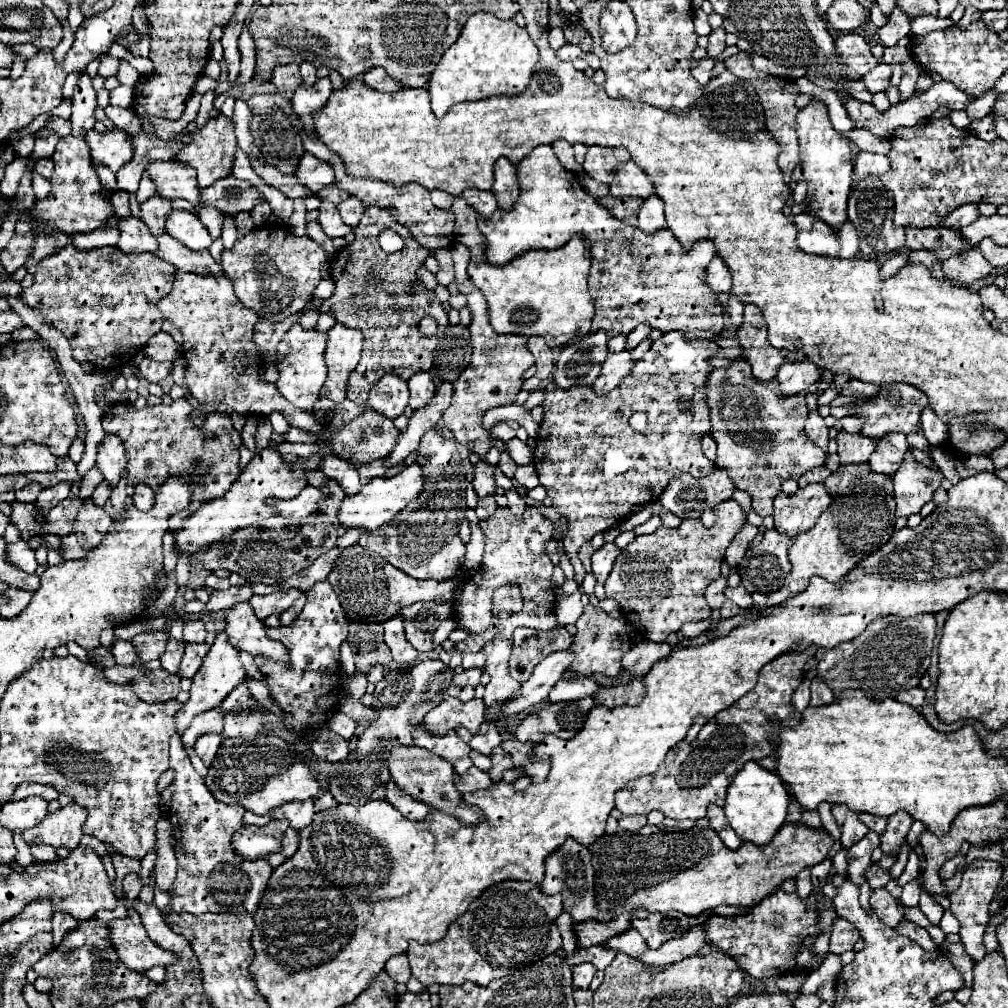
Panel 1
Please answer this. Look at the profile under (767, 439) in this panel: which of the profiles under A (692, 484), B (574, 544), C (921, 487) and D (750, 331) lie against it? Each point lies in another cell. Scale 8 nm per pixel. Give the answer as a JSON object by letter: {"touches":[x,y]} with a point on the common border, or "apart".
{"A":{"touches":[727,475]},"B":{"touches":[707,401]},"C":"apart","D":{"touches":[752,372]}}

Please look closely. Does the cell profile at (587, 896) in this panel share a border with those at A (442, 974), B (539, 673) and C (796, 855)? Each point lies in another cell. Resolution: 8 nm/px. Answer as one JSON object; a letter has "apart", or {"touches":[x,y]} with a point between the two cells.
{"A":{"touches":[551,895]},"B":"apart","C":{"touches":[595,885]}}

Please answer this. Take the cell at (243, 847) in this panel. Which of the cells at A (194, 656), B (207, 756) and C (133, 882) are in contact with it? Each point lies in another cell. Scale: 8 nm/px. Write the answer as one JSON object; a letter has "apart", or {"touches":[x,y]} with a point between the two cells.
{"A":"apart","B":"apart","C":"apart"}

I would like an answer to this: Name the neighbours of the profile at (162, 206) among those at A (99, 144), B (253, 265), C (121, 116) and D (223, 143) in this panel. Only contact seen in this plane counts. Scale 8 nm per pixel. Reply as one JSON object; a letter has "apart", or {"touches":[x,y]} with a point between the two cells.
{"A":"apart","B":"apart","C":"apart","D":"apart"}

